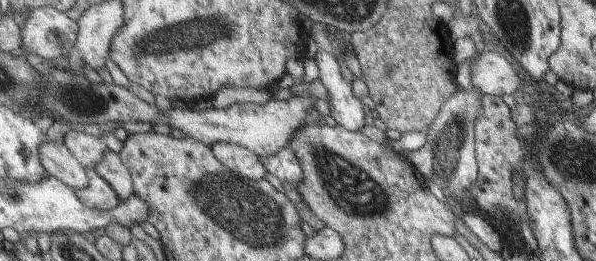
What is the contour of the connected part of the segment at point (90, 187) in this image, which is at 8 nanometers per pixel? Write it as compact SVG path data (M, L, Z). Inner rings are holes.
M94 167L87 168L87 174L89 184L75 191L80 201L93 210L116 210L119 207L119 196L115 188Z

